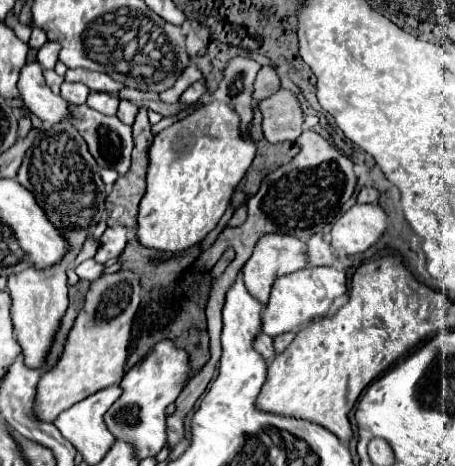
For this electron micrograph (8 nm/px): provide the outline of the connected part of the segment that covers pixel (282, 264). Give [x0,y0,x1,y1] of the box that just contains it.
[243,235,307,307]

